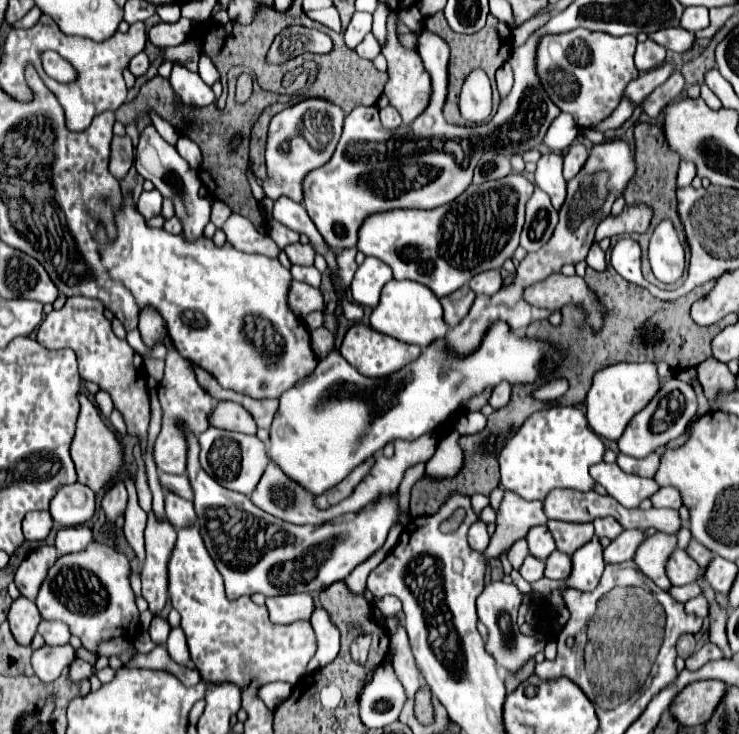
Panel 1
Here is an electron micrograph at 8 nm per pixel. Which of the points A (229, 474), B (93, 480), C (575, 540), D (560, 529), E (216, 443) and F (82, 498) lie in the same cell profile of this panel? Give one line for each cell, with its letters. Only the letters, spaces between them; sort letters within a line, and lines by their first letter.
A E
B
C D
F

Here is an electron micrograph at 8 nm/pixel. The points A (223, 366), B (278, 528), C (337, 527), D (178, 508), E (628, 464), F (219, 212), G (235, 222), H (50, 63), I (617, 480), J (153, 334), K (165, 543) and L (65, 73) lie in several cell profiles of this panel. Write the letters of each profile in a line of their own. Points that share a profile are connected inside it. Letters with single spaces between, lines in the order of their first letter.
A
B C
D
E
F
G
H L
I
J
K

